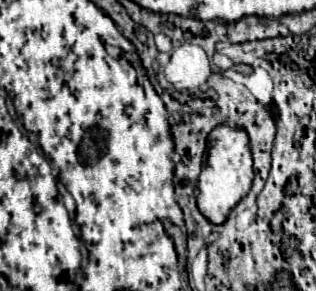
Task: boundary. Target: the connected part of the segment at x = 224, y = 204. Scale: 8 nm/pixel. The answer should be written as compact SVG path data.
M218 126L208 136L208 158L198 178L198 210L212 224L224 224L228 214L236 208L236 204L248 194L252 184L252 154L248 146L248 136L240 128Z

